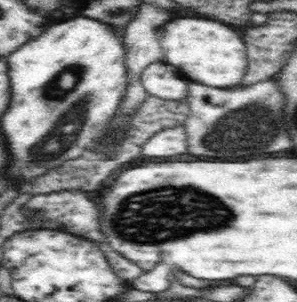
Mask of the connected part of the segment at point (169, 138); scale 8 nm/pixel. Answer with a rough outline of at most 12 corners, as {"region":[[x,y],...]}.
{"region":[[184,125],[166,128],[140,146],[141,156],[167,158],[188,150]]}

